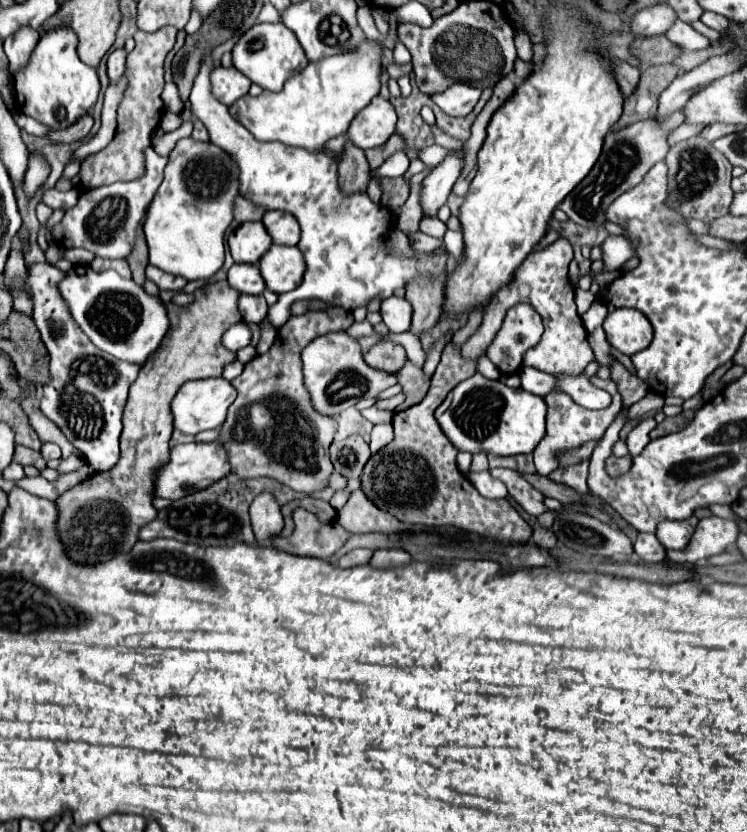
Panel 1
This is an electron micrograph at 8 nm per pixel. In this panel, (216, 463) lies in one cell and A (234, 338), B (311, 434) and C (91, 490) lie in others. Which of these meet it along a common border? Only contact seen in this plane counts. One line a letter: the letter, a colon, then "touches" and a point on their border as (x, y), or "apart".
A: apart
B: touches (224, 454)
C: touches (155, 470)

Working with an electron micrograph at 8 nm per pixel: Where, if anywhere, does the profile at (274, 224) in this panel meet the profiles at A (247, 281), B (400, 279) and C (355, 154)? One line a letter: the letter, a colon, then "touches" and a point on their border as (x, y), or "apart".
A: apart
B: touches (295, 219)
C: apart

